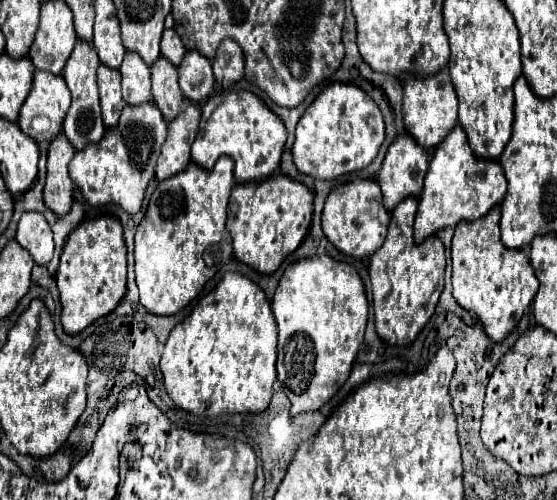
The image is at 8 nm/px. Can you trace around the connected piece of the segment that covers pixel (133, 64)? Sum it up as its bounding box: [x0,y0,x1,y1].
[119,53,151,105]

